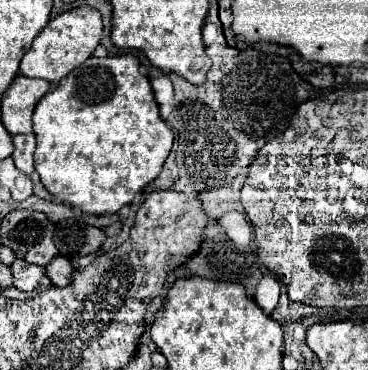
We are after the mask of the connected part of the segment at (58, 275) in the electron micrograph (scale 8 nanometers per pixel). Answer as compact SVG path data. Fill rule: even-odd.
M56 256L56 260L52 260L52 264L48 264L46 268L46 276L54 286L68 286L74 278L74 266L68 258Z

